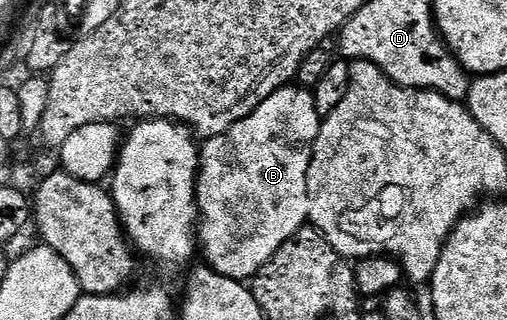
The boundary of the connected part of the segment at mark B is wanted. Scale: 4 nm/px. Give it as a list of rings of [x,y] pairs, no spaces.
[[[300,85],[281,87],[273,96],[267,97],[261,105],[253,107],[250,112],[250,115],[242,114],[237,122],[232,123],[223,133],[204,140],[203,146],[199,151],[199,166],[197,168],[197,214],[199,216],[197,238],[199,240],[200,254],[202,256],[205,254],[204,262],[208,264],[208,266],[220,274],[240,281],[249,281],[252,280],[254,275],[258,275],[263,269],[263,265],[267,265],[273,260],[278,249],[281,248],[283,244],[290,242],[290,240],[304,228],[301,226],[307,223],[309,219],[307,173],[309,172],[311,161],[313,160],[313,146],[319,137],[319,129],[321,128],[323,118],[317,111],[312,90]]]

